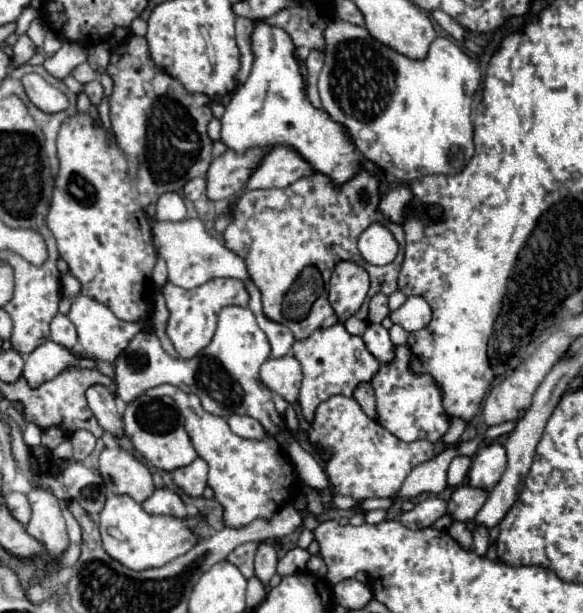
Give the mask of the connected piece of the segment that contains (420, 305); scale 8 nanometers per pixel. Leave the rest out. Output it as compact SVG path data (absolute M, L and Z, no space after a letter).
M407 297L407 301L391 311L391 321L395 325L401 325L405 331L417 331L423 329L431 321L431 307L423 297Z

